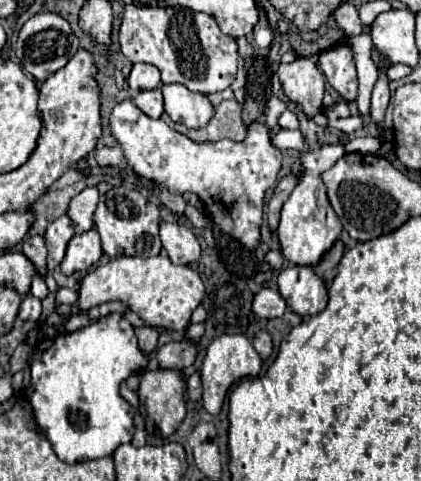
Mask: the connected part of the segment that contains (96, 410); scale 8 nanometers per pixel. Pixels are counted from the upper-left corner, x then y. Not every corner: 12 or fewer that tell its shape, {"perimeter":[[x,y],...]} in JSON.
{"perimeter":[[123,313],[31,357],[37,425],[57,457],[133,437],[121,383],[145,371]]}

